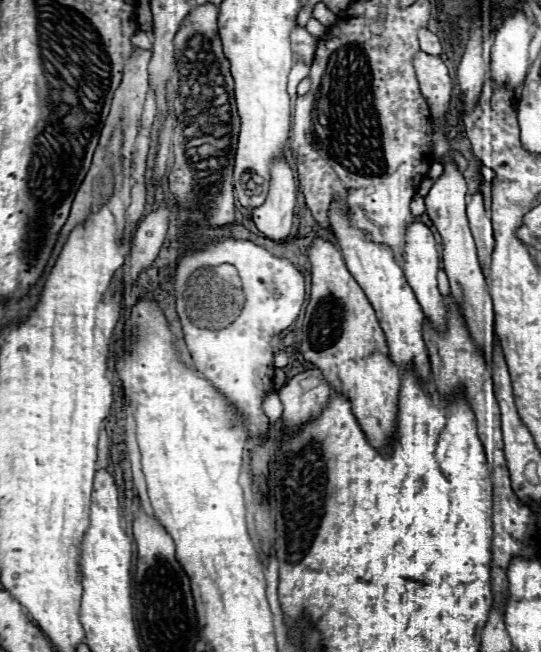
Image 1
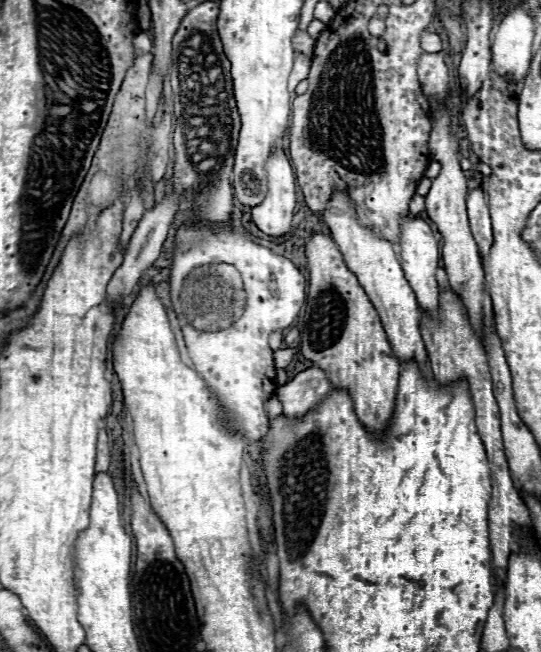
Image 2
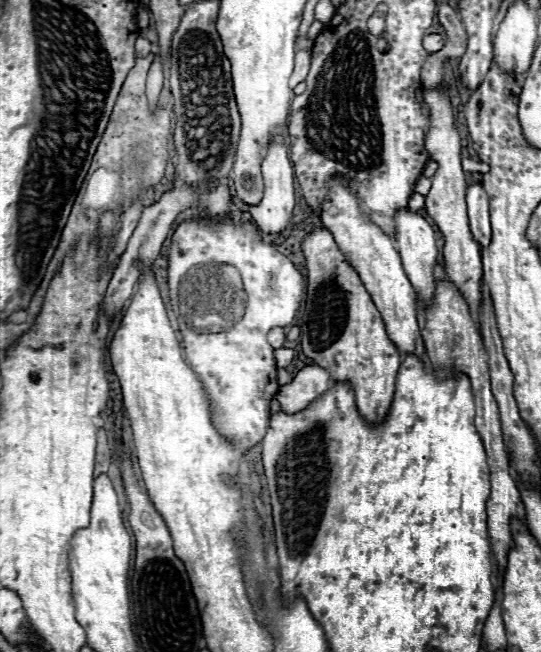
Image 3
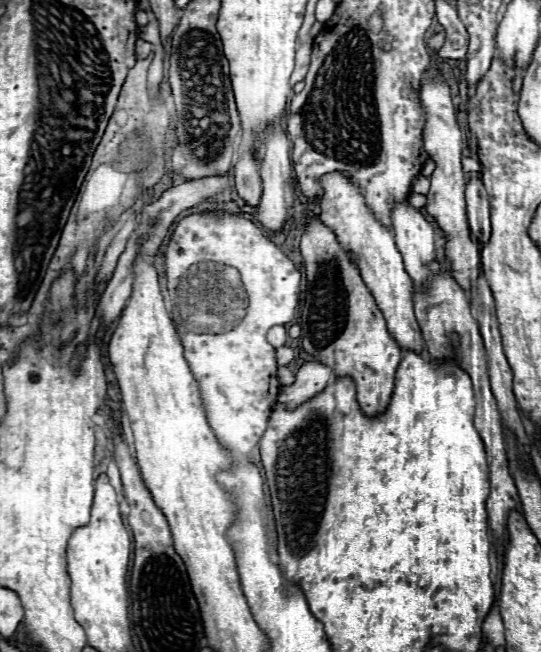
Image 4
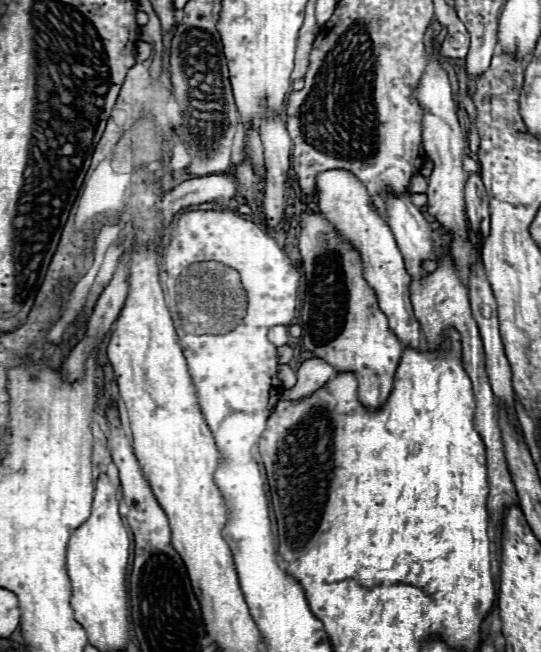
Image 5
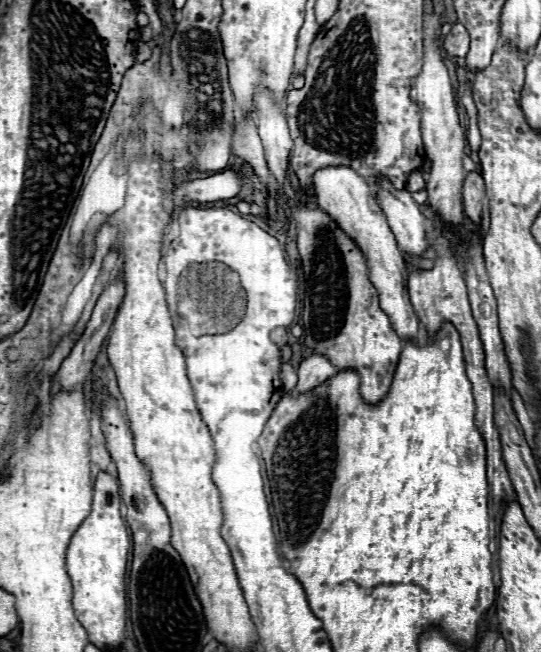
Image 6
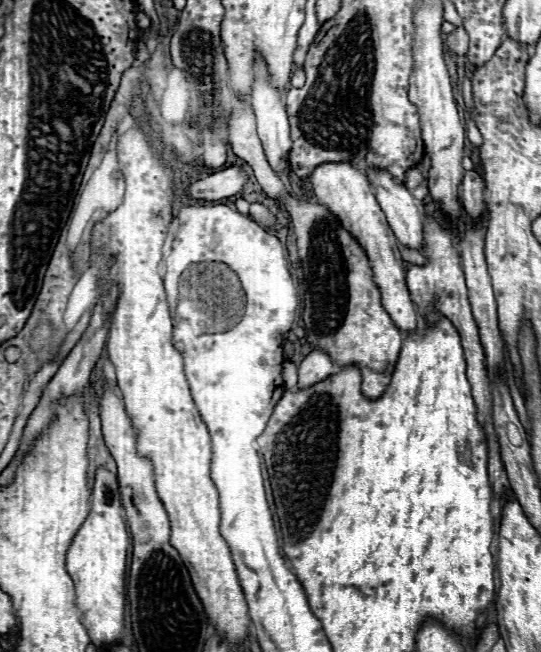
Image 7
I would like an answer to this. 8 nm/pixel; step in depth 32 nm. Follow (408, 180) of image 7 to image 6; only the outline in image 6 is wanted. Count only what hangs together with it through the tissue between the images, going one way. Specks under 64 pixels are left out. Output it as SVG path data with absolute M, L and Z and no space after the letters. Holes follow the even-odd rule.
M418 170L410 172L410 176L408 176L408 182L406 182L406 190L410 190L410 192L416 192L416 190L420 190L420 188L424 188L424 186L426 186L426 182L424 182L424 176L422 176L422 172L418 172Z

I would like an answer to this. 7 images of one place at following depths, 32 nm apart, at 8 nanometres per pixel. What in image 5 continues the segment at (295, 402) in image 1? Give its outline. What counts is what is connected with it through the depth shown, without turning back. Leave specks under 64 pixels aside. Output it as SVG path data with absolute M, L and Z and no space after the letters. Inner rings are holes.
M310 358L304 360L298 368L298 382L290 390L282 390L280 400L300 400L304 396L310 396L318 388L322 388L330 378L334 378L338 372L326 364L322 358Z

